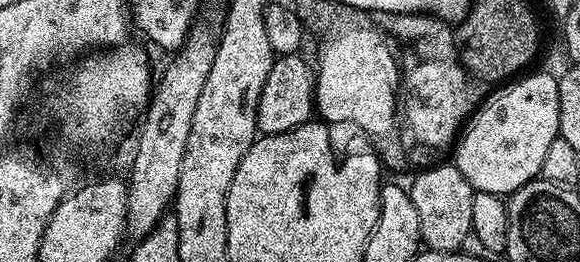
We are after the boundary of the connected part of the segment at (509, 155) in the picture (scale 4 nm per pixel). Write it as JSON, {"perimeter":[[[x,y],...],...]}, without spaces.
{"perimeter":[[[546,71],[530,74],[523,74],[491,90],[481,106],[469,116],[457,140],[456,166],[475,191],[509,197],[516,189],[541,176],[546,150],[554,139],[559,138],[557,78]]]}

